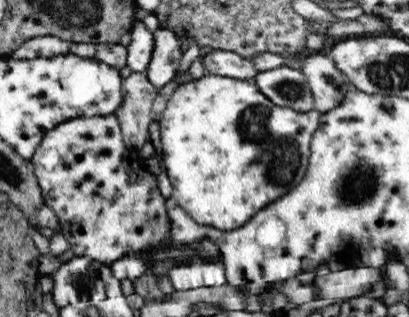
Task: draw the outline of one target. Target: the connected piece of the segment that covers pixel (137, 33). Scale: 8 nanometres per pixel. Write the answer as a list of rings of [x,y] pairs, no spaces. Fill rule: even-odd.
[[[138,20],[134,22],[129,33],[131,41],[127,46],[127,65],[132,72],[144,73],[150,64],[154,47],[156,47],[154,33],[148,29],[144,21]]]

